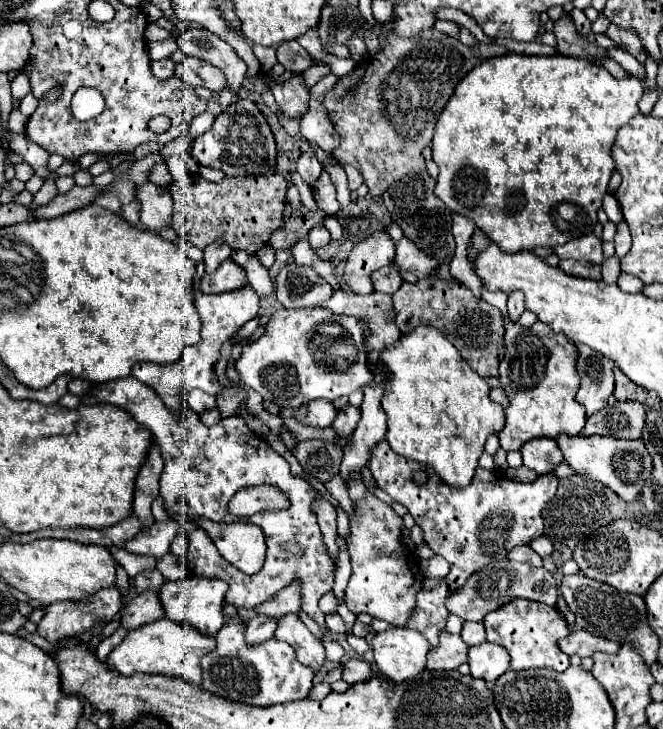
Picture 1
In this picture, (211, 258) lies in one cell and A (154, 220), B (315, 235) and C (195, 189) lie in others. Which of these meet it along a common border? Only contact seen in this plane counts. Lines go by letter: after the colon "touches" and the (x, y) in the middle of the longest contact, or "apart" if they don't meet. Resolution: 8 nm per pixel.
A: apart
B: apart
C: touches (219, 241)

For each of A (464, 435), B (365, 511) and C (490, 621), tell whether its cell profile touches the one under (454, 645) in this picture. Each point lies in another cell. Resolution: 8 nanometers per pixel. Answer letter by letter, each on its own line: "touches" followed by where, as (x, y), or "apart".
A: apart
B: apart
C: apart

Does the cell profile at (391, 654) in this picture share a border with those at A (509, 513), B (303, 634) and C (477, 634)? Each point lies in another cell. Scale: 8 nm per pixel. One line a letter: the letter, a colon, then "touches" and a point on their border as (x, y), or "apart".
A: touches (421, 633)
B: apart
C: apart

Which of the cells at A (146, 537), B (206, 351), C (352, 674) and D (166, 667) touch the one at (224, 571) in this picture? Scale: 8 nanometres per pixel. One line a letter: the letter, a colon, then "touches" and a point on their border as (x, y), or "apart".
A: touches (178, 522)
B: touches (160, 398)
C: apart
D: apart

